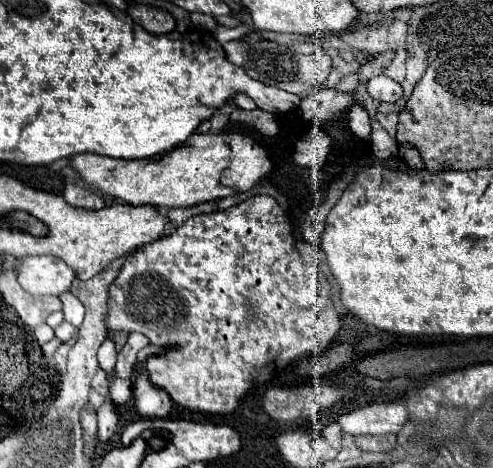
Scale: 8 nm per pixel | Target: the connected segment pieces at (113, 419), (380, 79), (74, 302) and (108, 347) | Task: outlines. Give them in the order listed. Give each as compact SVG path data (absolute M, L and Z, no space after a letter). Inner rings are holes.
M104 403L98 409L98 437L100 441L108 441L118 425L118 417L114 413L114 405L112 403Z
M378 75L378 77L372 77L366 81L366 89L368 89L368 95L374 99L374 101L398 101L402 97L402 87L392 81L390 77L386 75Z
M62 293L60 301L62 301L64 321L72 323L74 327L80 327L82 319L84 319L84 307L82 307L82 303L72 293Z
M106 339L100 349L98 349L98 363L104 371L112 371L114 363L116 363L116 347L110 339Z

